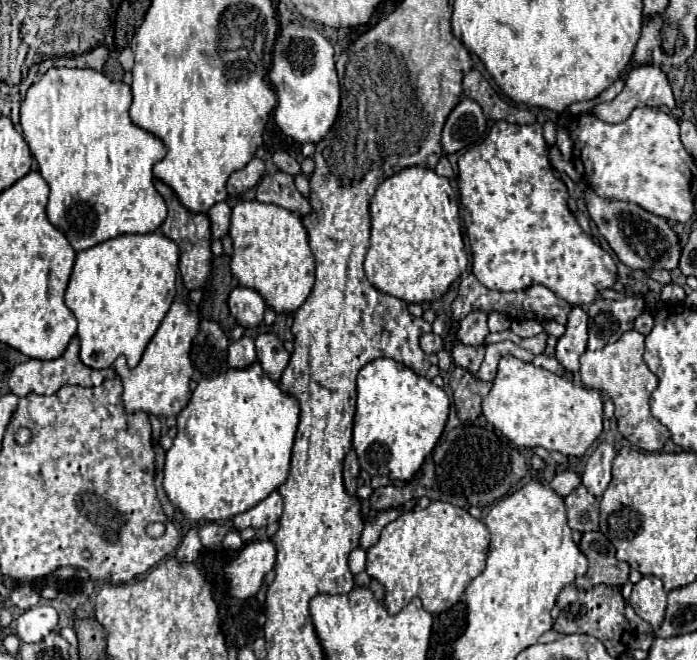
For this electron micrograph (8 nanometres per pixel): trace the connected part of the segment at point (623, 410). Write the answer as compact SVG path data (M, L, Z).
M627 331L621 335L621 339L605 345L603 349L585 351L581 355L579 375L585 387L603 391L605 395L611 397L621 435L631 445L651 453L651 451L659 451L667 443L671 433L649 411L649 395L657 387L657 379L655 375L651 375L649 367L643 361L643 349L645 349L645 335L637 331Z

